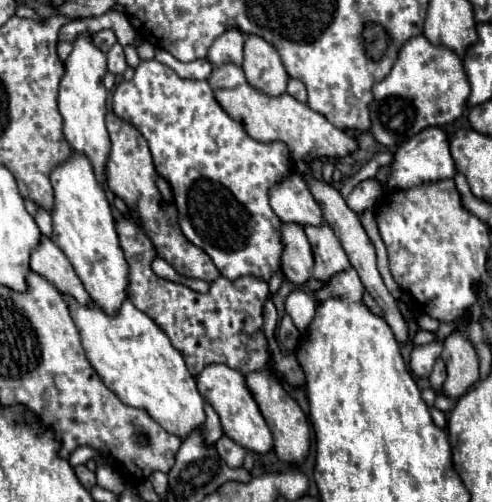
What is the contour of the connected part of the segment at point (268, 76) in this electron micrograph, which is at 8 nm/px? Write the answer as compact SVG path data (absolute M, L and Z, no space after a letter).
M247 35L243 53L243 71L253 87L269 95L285 93L289 75L271 43L259 35Z

